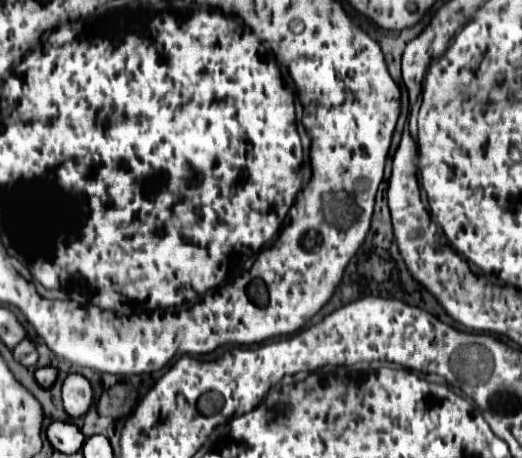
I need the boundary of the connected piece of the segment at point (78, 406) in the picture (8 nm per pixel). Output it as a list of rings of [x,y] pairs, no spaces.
[[[68,375],[64,385],[62,385],[62,401],[64,409],[70,417],[82,417],[88,413],[90,405],[94,399],[92,385],[86,377],[82,375]]]

